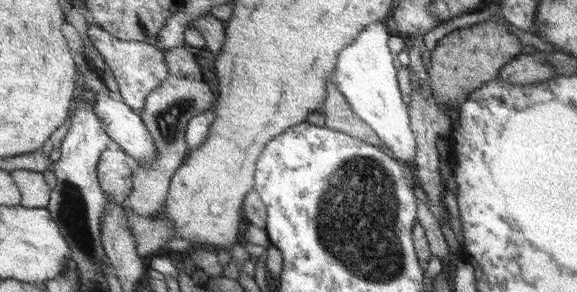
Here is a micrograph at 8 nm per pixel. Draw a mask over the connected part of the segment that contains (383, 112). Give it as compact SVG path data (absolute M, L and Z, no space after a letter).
M374 22L366 26L362 33L338 54L338 63L333 75L340 93L350 103L352 111L363 119L380 138L385 149L414 167L418 151L414 139L412 120L408 119L408 105L402 101L396 68L392 63L392 52L388 45L390 37L385 22Z

